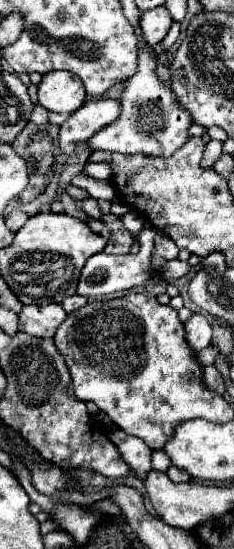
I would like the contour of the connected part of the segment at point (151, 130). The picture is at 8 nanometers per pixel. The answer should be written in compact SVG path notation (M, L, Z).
M137 31L139 37L139 69L137 73L127 81L125 91L121 95L123 111L117 119L117 123L105 127L97 135L89 139L91 149L103 149L103 151L117 151L117 153L145 153L145 155L173 155L177 147L181 147L189 135L187 127L193 123L191 115L185 113L185 109L179 107L175 93L157 79L153 71L153 55L151 47L141 37L141 31Z

